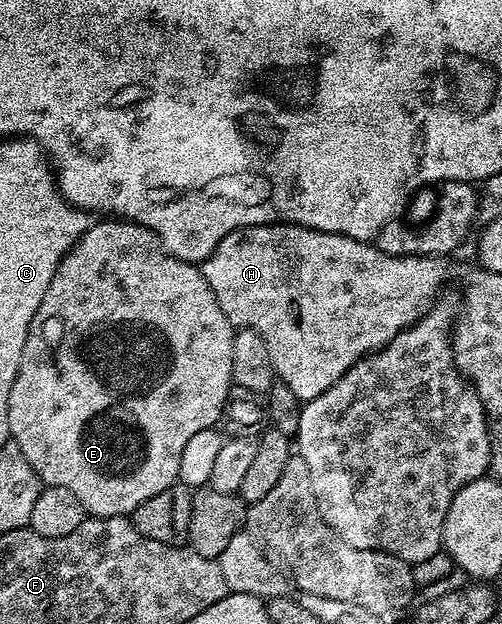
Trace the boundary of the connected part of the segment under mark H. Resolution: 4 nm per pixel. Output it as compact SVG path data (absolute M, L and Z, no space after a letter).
M273 224L271 226L247 226L230 232L220 241L218 248L214 248L212 255L202 263L200 271L206 284L210 284L210 292L214 292L214 300L218 300L218 308L226 312L226 320L230 320L233 328L251 328L254 332L258 332L258 336L262 336L266 344L266 352L270 352L272 371L275 372L277 379L284 382L286 388L290 388L290 392L294 392L294 396L300 398L301 403L305 403L322 396L322 392L326 392L326 388L334 385L358 359L390 344L394 336L398 336L406 327L413 326L423 316L437 295L441 293L440 285L448 278L448 266L444 262L447 261L440 256L431 258L386 256L381 250L377 250L375 245L359 242L341 234L318 232L305 226Z

